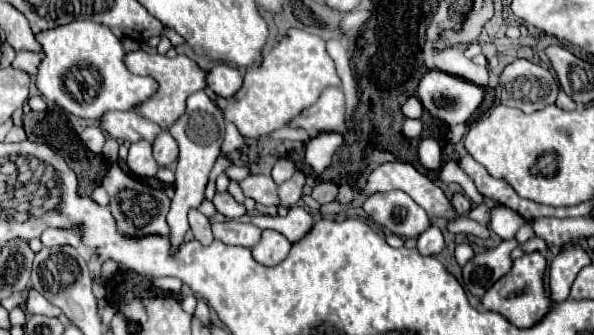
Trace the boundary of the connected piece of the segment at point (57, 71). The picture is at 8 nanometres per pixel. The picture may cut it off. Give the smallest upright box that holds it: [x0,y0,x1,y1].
[36,20,156,120]

